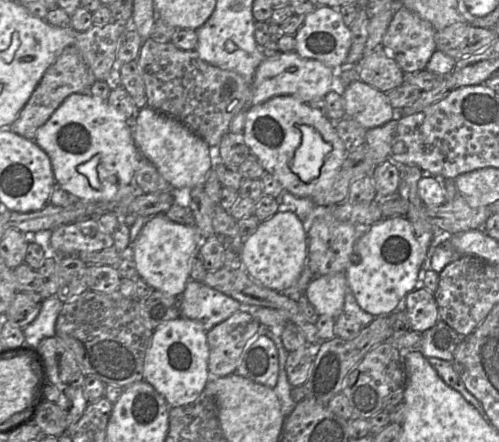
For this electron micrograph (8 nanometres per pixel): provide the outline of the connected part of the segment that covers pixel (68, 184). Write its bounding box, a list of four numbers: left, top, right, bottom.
[34,92,141,201]

